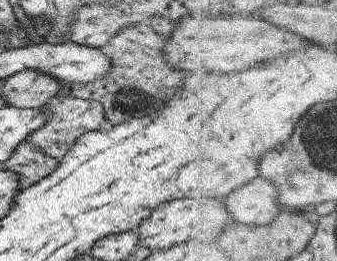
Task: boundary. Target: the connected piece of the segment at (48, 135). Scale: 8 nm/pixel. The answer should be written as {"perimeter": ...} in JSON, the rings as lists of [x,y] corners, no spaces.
{"perimeter":[[[67,93],[50,98],[40,108],[40,111],[47,116],[47,122],[40,130],[36,130],[24,138],[22,143],[32,143],[34,147],[38,147],[38,151],[42,151],[47,156],[56,158],[57,160],[68,153],[70,146],[76,142],[78,136],[106,126],[105,114],[100,103],[93,100],[75,98]]]}

